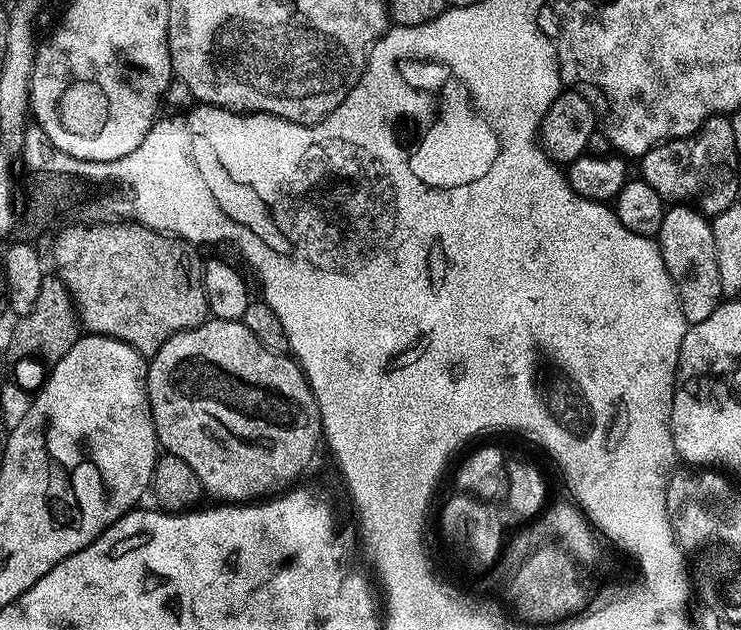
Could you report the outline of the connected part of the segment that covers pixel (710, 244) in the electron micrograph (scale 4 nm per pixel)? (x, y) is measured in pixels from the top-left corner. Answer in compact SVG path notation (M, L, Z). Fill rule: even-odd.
M676 202L665 211L662 218L662 230L658 237L662 262L666 262L666 270L676 287L678 302L682 306L682 314L688 319L689 325L710 318L714 310L722 302L722 278L718 278L718 250L714 250L714 234L709 217L695 207L684 202Z

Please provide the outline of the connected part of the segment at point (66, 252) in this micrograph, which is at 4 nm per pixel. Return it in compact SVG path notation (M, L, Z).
M127 222L77 225L59 234L55 271L71 292L83 327L89 333L121 340L141 356L150 358L162 350L174 334L196 328L209 319L204 293L204 260L189 241L150 230L147 224Z

